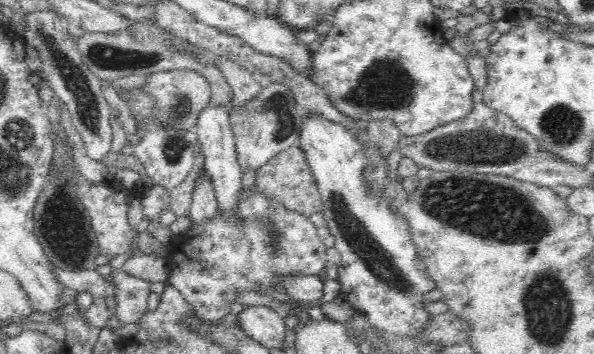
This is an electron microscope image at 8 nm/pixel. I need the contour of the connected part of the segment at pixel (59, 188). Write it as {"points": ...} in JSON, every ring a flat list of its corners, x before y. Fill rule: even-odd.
{"points":[[49,120,48,138,52,140,54,152,57,142,62,144,66,152,65,162,58,165,51,164,48,172,48,180,44,184,39,199,34,207,34,232,48,258,55,267,63,271,76,272,83,270,97,270,97,256,101,254,101,246,97,239,97,232,93,229,91,216,85,214,85,204,77,192,77,184,85,179,81,176,75,159,73,159,73,142,62,125,53,125]]}

